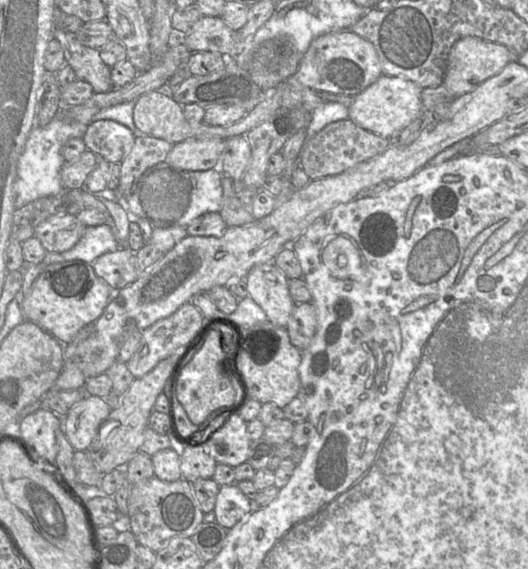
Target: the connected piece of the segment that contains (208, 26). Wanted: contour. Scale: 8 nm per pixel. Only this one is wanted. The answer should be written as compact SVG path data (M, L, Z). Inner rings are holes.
M202 16L182 41L191 53L210 51L221 54L224 62L233 61L235 32L219 16Z

